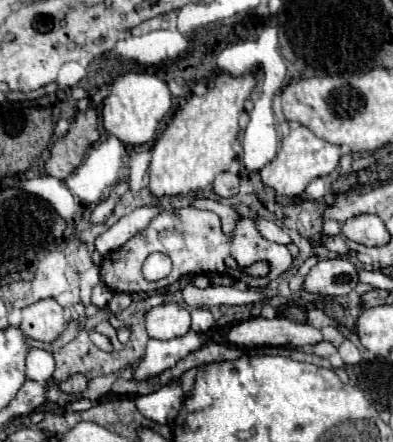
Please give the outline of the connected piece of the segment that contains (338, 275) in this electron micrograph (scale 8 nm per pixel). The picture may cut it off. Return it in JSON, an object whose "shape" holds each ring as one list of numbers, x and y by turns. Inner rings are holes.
{"shape":[[349,257,319,261,307,275,303,287,319,295,347,295,359,283,359,265]]}

